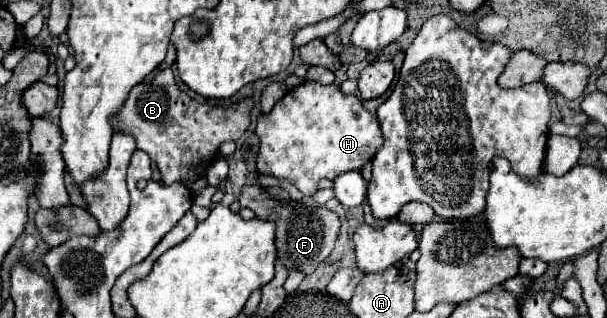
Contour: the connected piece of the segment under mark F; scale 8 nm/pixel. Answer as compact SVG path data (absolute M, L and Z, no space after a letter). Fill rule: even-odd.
M243 187L241 195L239 195L239 203L241 203L241 207L249 207L259 219L277 223L277 229L275 229L277 257L281 259L281 263L287 269L297 269L305 275L311 275L317 269L317 265L321 265L329 257L341 223L339 223L339 217L333 211L329 211L327 207L305 205L299 201L281 203L281 201L269 197L269 193L263 187Z

